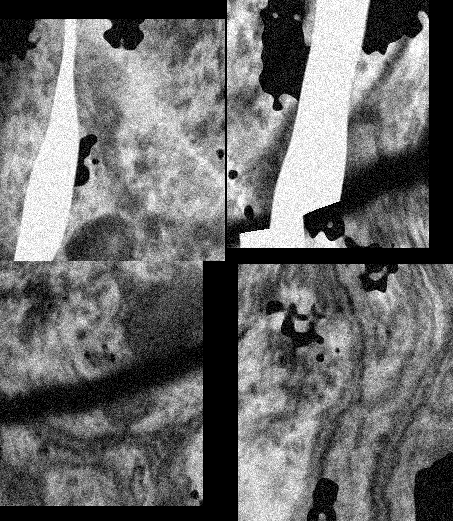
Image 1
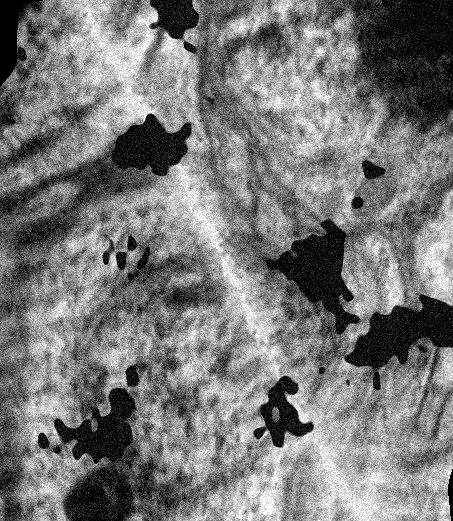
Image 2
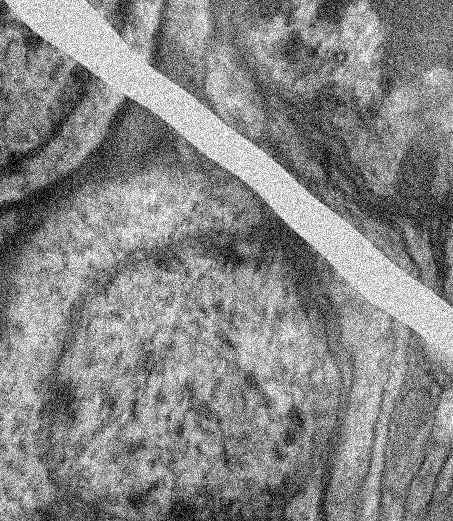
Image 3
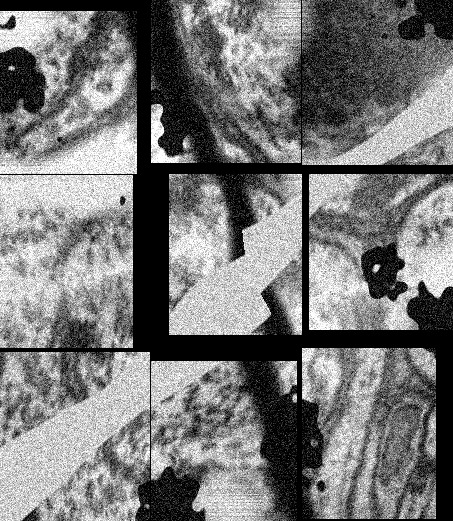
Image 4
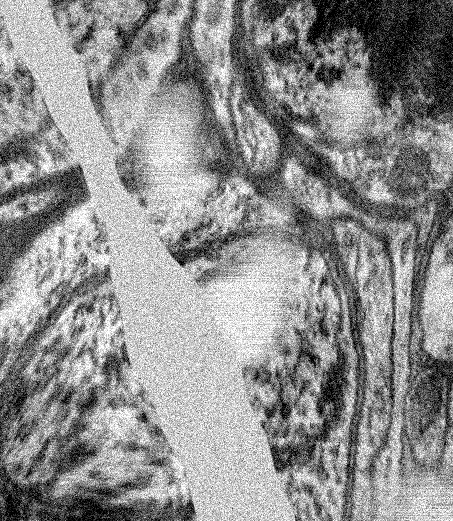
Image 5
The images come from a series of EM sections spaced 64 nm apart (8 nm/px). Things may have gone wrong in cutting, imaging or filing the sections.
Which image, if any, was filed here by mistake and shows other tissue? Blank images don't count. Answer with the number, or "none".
none

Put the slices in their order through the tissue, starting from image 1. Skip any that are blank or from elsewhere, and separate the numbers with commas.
1, 2, 5, 3, 4

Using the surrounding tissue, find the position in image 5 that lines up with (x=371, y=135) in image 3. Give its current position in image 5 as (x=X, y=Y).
(x=368, y=141)

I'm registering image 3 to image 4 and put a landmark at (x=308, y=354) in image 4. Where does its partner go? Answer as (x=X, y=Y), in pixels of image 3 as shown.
(x=319, y=355)

